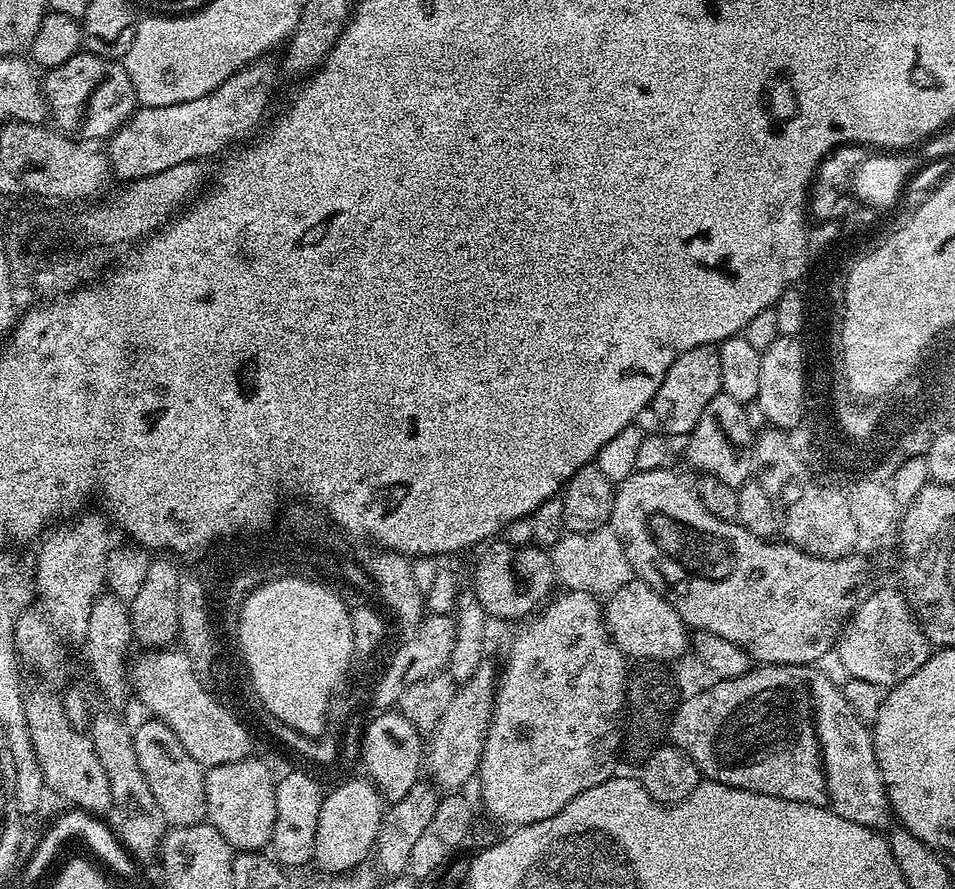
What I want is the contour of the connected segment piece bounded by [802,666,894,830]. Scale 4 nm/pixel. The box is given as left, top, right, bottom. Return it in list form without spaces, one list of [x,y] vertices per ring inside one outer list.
[[[812,666],[805,667],[802,675],[812,698],[816,736],[820,739],[820,759],[824,762],[824,781],[828,787],[828,804],[832,811],[850,822],[858,822],[858,826],[887,829],[888,819],[891,821],[894,813],[878,770],[871,727],[850,710],[843,687],[816,670]]]

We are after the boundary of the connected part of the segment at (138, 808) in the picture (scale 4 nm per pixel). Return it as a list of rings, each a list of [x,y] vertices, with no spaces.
[[[100,712],[91,717],[90,735],[94,754],[98,754],[98,762],[102,762],[102,770],[106,770],[106,778],[110,778],[112,791],[112,807],[110,827],[121,844],[132,853],[137,861],[143,862],[157,855],[160,843],[164,841],[166,825],[162,810],[158,810],[158,802],[154,794],[150,794],[150,786],[146,782],[146,774],[142,774],[142,766],[138,766],[138,754],[134,754],[132,741],[133,729],[116,712]]]

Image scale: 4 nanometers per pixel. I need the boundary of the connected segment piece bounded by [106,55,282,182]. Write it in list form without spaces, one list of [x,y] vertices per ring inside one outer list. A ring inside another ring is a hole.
[[[271,55],[260,57],[260,59],[254,61],[252,64],[247,64],[242,70],[238,70],[234,74],[230,74],[230,78],[226,78],[226,82],[222,82],[222,86],[218,86],[214,90],[210,90],[210,94],[202,94],[202,98],[194,98],[194,102],[178,102],[174,106],[158,106],[157,108],[146,108],[143,106],[137,107],[128,121],[121,126],[112,136],[109,136],[106,141],[106,155],[108,157],[108,163],[112,165],[113,177],[119,178],[121,181],[131,182],[134,180],[141,180],[146,178],[150,174],[162,174],[162,170],[170,170],[170,166],[178,166],[182,162],[190,162],[191,160],[203,161],[204,156],[212,156],[215,152],[220,152],[228,144],[232,144],[235,140],[240,139],[246,135],[256,123],[264,116],[264,111],[268,108],[268,103],[272,100],[272,91],[276,88],[276,79],[282,76],[282,68],[279,63],[276,64],[272,61]]]

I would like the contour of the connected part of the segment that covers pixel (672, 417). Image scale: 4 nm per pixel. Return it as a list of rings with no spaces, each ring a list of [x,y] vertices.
[[[711,344],[694,346],[694,350],[686,350],[666,370],[662,378],[662,386],[654,394],[650,405],[650,412],[656,415],[656,420],[661,424],[663,431],[669,437],[687,437],[689,432],[694,430],[698,418],[702,418],[702,410],[710,403],[710,398],[714,398],[720,393],[722,386],[722,362],[720,353]]]

